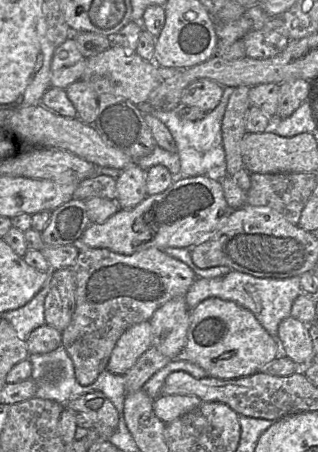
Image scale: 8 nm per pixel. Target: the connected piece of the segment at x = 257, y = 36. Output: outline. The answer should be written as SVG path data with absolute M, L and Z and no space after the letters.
M272 29L251 30L242 38L246 57L267 59L281 53L289 43L289 39Z

